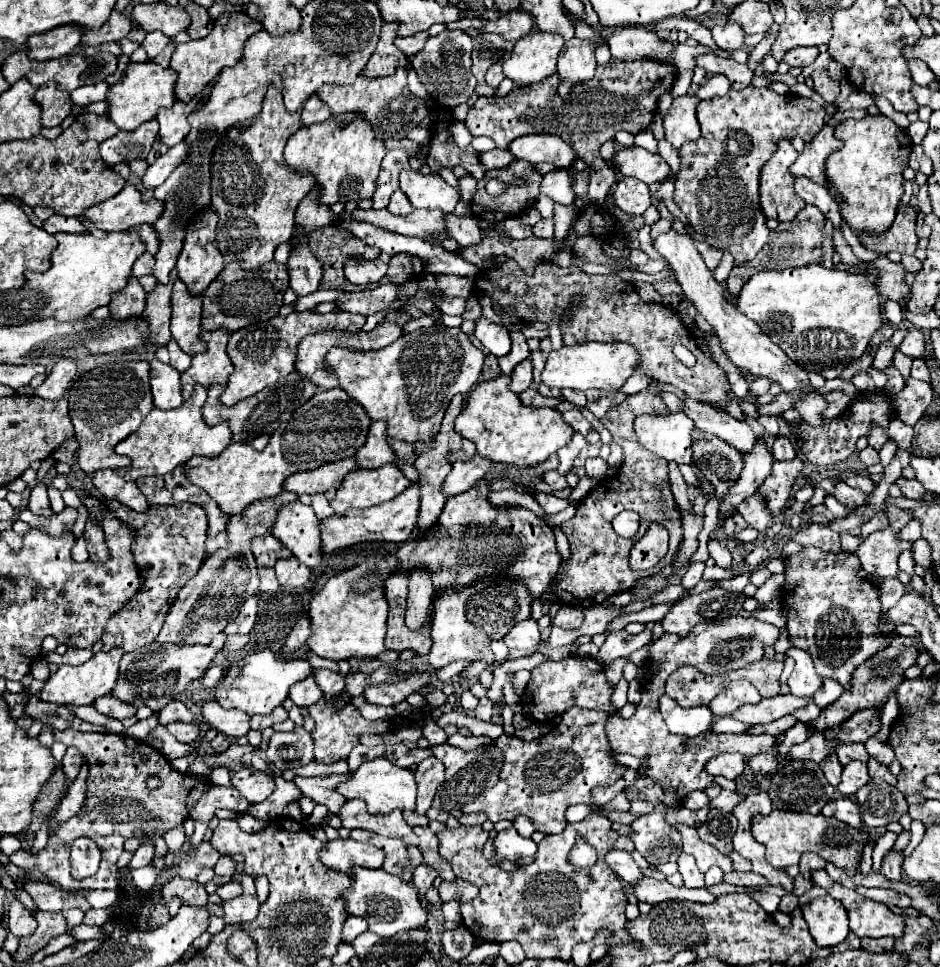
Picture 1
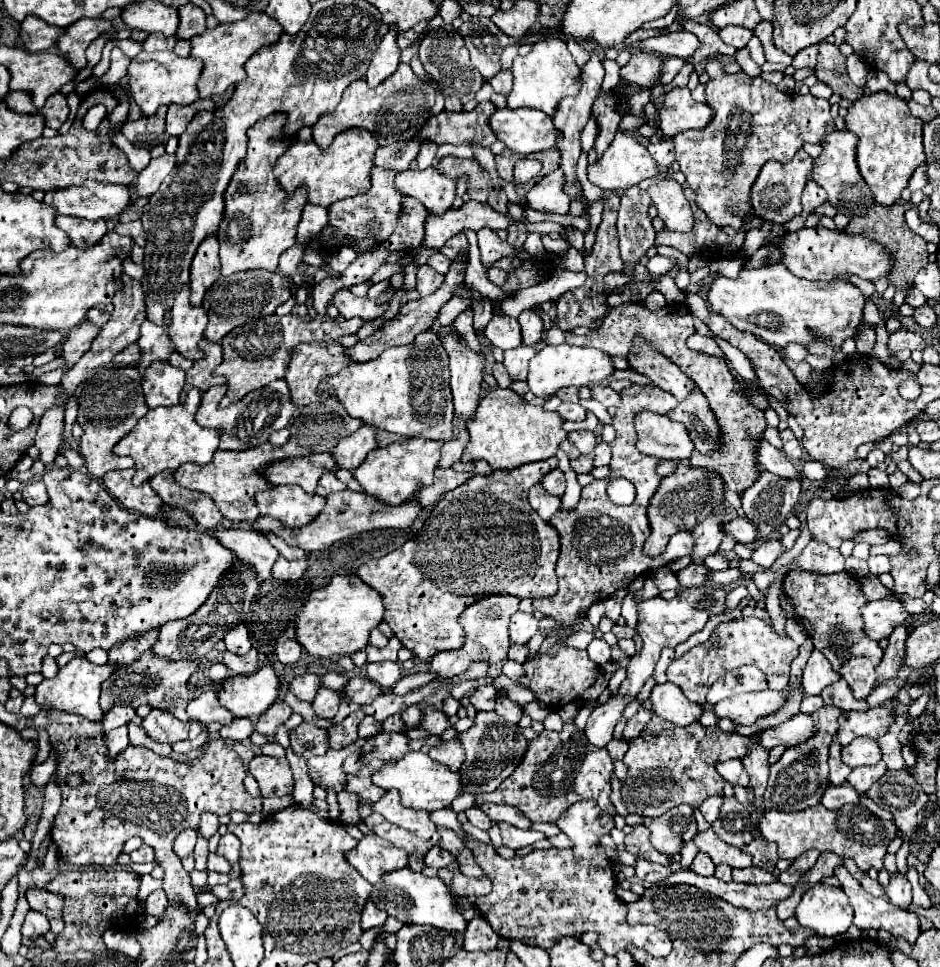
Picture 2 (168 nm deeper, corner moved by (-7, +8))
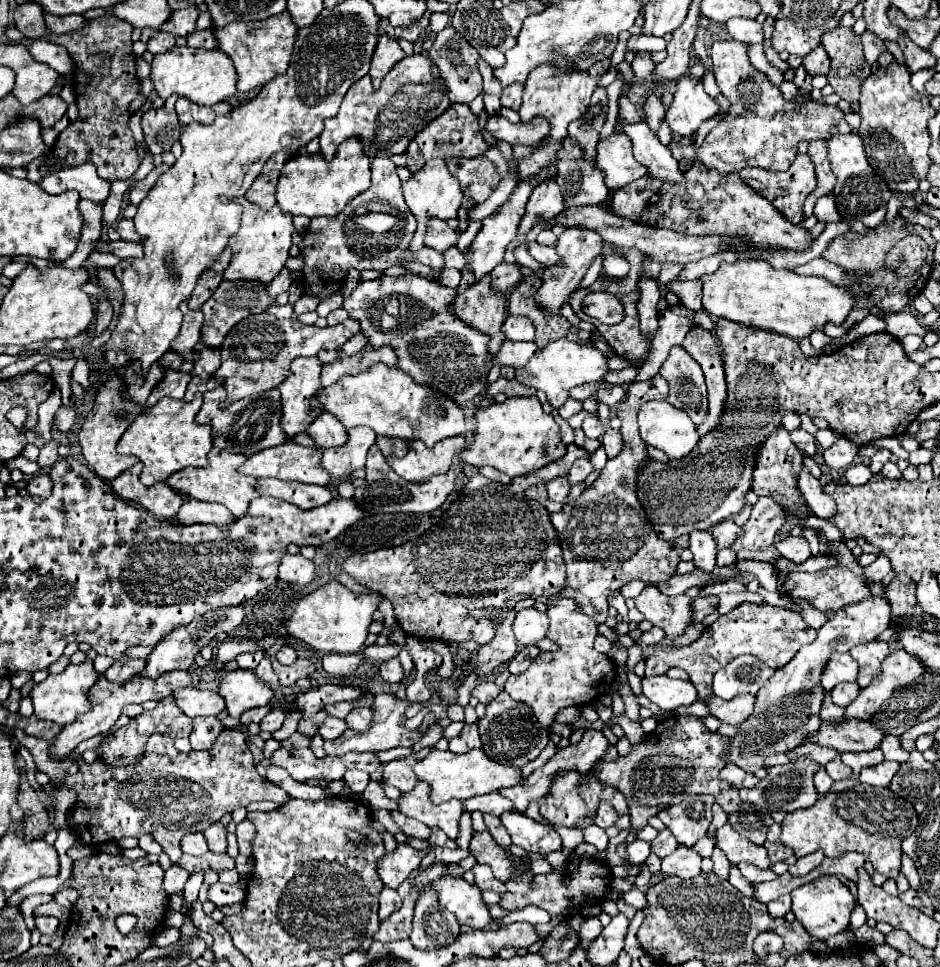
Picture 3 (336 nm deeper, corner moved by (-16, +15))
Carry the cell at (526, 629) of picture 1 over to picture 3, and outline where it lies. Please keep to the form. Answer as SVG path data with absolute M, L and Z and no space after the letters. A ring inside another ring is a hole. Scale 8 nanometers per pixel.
M524 608L516 614L512 630L516 634L516 640L522 646L536 644L538 640L542 640L546 636L548 616L546 616L546 612L538 612L534 608Z

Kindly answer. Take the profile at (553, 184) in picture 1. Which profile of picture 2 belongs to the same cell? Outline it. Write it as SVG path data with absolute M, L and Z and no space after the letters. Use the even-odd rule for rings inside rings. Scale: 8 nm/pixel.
M557 169L549 175L545 175L535 187L529 189L523 207L529 207L539 213L557 213L567 215L569 213L571 199L563 195L563 173Z

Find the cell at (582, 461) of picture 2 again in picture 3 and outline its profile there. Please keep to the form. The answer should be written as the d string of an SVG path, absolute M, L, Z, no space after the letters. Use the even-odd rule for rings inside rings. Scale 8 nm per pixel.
M586 456L586 458L580 458L580 460L576 460L574 464L572 464L572 468L570 468L570 484L576 484L576 482L582 482L582 480L586 480L586 476L592 472L592 460L590 460L590 456Z

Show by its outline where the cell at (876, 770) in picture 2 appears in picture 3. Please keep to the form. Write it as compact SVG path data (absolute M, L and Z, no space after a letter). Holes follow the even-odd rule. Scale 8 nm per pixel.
M884 760L884 762L876 764L876 766L864 768L860 772L860 778L858 780L864 782L864 784L870 784L870 786L888 786L890 780L892 780L892 776L898 772L898 768L900 768L898 762Z

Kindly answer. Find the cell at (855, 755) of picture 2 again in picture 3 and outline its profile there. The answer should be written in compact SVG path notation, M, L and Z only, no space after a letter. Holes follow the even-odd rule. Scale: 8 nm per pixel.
M874 748L872 752L846 752L840 756L844 764L848 764L852 768L852 778L860 776L860 770L864 766L874 766L880 764L884 760L884 754L880 748Z

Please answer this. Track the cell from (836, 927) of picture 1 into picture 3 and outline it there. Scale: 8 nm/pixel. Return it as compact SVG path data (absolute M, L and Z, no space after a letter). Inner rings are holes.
M820 876L810 884L804 884L792 892L792 912L796 920L818 940L826 940L832 934L844 932L850 924L850 914L856 906L856 896L850 888L836 876Z

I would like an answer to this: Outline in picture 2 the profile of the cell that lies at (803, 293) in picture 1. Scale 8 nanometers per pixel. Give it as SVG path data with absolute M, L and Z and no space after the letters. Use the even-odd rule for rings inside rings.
M781 263L757 269L743 267L737 279L717 277L707 291L705 301L711 311L723 315L739 331L749 331L779 349L789 343L799 343L813 355L831 357L833 363L845 359L841 343L847 337L857 335L865 305L865 299L855 285L843 279L831 283L799 279Z

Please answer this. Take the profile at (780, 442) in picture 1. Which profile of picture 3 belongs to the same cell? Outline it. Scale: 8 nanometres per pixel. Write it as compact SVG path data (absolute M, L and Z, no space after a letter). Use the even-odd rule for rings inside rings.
M804 428L792 430L792 432L790 432L790 438L792 438L792 442L794 442L802 452L806 452L806 454L810 454L810 456L816 454L816 440L814 440L814 436L808 434Z

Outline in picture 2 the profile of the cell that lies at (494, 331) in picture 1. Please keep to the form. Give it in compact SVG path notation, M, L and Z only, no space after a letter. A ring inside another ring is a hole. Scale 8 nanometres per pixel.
M493 315L489 325L485 327L485 337L491 341L493 347L503 351L515 349L521 345L521 329L517 319L507 315Z

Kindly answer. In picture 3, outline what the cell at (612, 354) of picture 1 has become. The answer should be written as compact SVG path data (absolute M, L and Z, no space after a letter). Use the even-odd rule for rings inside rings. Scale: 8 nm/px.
M564 338L564 340L556 340L552 344L546 344L536 356L532 356L532 360L524 368L518 368L516 380L520 384L546 392L548 402L554 408L560 408L566 402L570 388L586 384L586 382L598 382L606 374L608 374L608 358L598 348Z

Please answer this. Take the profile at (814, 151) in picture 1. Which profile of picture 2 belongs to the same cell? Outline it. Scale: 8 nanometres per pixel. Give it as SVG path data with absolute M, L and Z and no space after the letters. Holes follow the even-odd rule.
M833 131L831 135L827 135L827 139L823 139L821 145L823 153L813 161L813 171L811 171L811 179L815 179L815 183L819 183L827 191L827 201L837 209L837 213L843 213L847 217L865 217L875 205L871 189L867 187L857 169L857 157L855 157L857 143L859 139L855 133Z

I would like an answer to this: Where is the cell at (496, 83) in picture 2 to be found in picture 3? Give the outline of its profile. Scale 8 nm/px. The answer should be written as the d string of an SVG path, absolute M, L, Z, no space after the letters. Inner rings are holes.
M510 84L508 88L504 88L504 94L500 100L502 100L502 106L510 106L518 110L522 102L522 84Z

